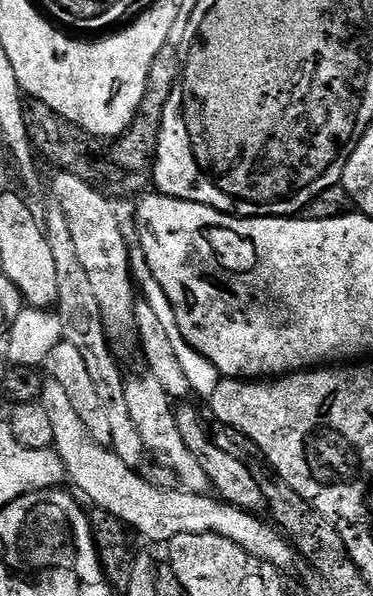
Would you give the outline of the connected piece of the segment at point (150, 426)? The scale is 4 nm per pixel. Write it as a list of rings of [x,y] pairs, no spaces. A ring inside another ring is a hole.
[[[145,378],[142,384],[126,383],[125,393],[127,394],[127,410],[131,412],[131,422],[135,424],[135,430],[139,432],[139,438],[143,440],[146,453],[154,461],[171,469],[177,475],[177,483],[184,491],[196,494],[208,493],[211,485],[207,474],[203,474],[203,466],[199,466],[195,454],[191,454],[183,438],[179,438],[179,426],[171,397],[149,378]]]

